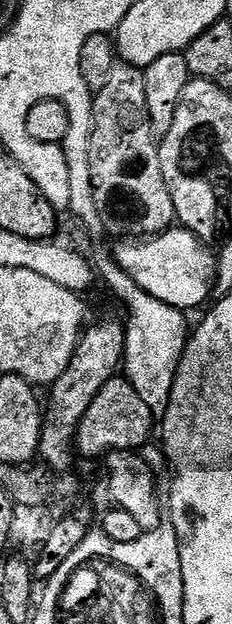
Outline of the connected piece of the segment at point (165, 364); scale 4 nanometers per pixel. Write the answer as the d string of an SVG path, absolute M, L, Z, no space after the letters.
M92 246L86 250L87 257L98 271L98 278L108 285L108 290L124 305L128 313L128 322L124 327L124 361L122 363L123 377L142 396L146 408L152 410L153 415L163 416L168 411L168 401L174 388L176 373L188 347L190 326L185 311L174 308L170 304L162 304L162 300L154 300L150 292L142 292L138 284L134 284L134 276L130 276L118 264L115 253L104 246Z

